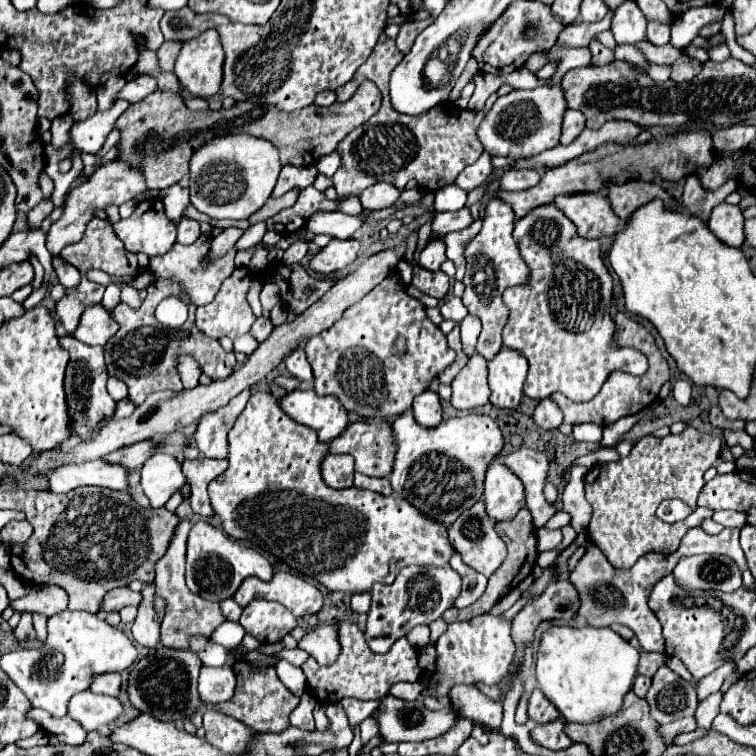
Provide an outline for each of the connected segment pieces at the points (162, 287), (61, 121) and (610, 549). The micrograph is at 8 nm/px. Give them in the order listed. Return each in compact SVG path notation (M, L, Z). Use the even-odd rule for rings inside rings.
M159 278L149 286L147 298L143 300L141 310L131 310L123 302L113 310L113 318L119 322L119 332L105 346L107 370L109 370L109 376L115 376L127 384L129 400L135 406L143 404L147 394L153 394L159 390L175 390L175 392L181 390L181 380L175 372L175 360L183 354L191 354L197 360L201 360L201 364L211 380L223 380L235 368L235 354L225 352L217 340L199 332L199 328L195 326L195 308L197 308L195 304L189 304L189 320L179 330L163 328L157 322L155 308L165 296L174 295L187 299L180 290L181 286L177 282Z
M65 114L65 116L61 116L61 118L55 118L55 120L51 122L51 134L53 134L51 144L53 144L55 148L59 148L59 146L63 146L65 142L69 142L69 130L71 130L71 126L73 126L73 118L71 118L69 114Z
M687 426L681 434L669 434L665 438L643 436L627 458L591 468L585 476L585 498L593 508L589 524L591 542L601 548L615 568L623 570L631 568L647 552L675 552L691 528L701 526L705 518L713 516L713 510L697 506L697 496L705 486L703 474L717 462L719 450L721 440L715 434L703 434ZM673 498L687 502L693 514L683 522L667 524L655 516L655 510L659 502Z

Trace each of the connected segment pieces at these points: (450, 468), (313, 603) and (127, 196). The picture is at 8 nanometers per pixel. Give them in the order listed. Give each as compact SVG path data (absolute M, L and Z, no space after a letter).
M403 412L393 424L393 432L399 452L395 454L395 468L389 476L391 486L421 514L449 528L465 510L483 498L485 472L503 450L503 434L489 416L467 414L443 422L439 428L423 428L411 412Z
M277 572L271 582L247 578L233 596L239 606L249 604L253 598L275 600L291 610L297 618L305 614L317 614L323 608L323 594L319 592L319 588L287 572Z
M115 160L115 162L101 166L85 184L81 184L69 192L63 216L57 222L53 222L49 234L46 236L47 250L53 256L59 256L65 246L79 242L85 232L85 226L93 218L95 210L105 208L107 204L123 204L129 200L143 200L147 194L149 194L149 188L145 186L145 176L137 166L131 166L121 160Z

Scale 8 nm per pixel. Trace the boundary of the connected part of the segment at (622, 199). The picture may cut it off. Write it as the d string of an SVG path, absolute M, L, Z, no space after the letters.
M627 182L623 186L609 184L607 192L609 192L609 202L611 202L613 212L623 222L627 222L637 208L641 208L643 204L647 204L655 198L663 200L665 208L677 210L677 202L657 184L643 184L643 182Z

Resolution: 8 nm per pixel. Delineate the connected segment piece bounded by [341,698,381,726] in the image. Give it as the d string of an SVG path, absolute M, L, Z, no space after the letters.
M345 698L341 700L347 716L349 716L349 724L351 726L359 725L367 716L371 716L371 712L375 712L381 704L381 700L355 700L355 698Z

